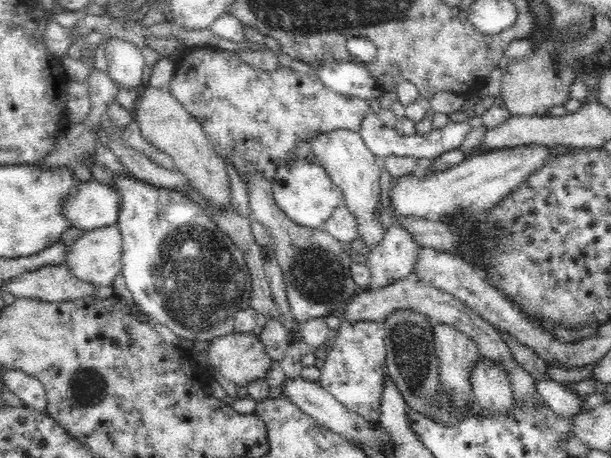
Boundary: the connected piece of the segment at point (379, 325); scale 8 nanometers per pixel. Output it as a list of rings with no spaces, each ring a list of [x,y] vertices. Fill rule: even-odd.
[[[382,321],[345,322],[338,328],[326,359],[320,363],[318,383],[340,404],[369,421],[381,418],[381,396],[388,375],[385,336],[385,324]]]

